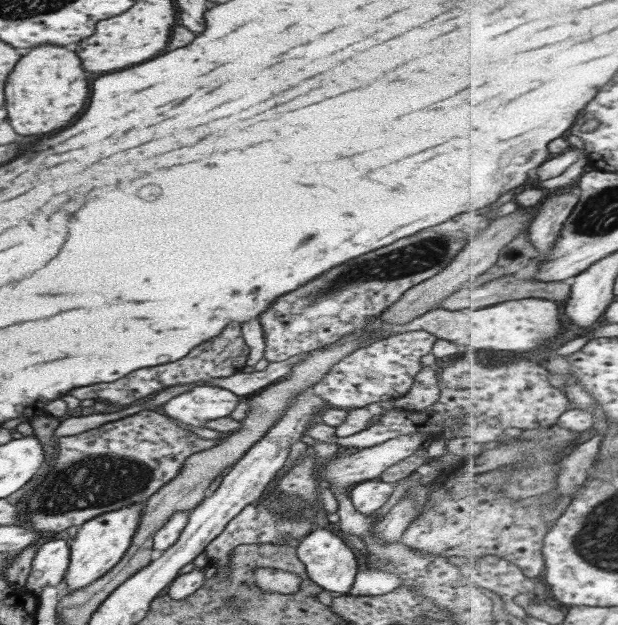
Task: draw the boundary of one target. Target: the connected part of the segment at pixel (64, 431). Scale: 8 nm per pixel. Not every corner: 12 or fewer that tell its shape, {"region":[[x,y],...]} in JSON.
{"region":[[137,402],[112,413],[69,416],[62,420],[53,437],[89,431],[145,409]]}

